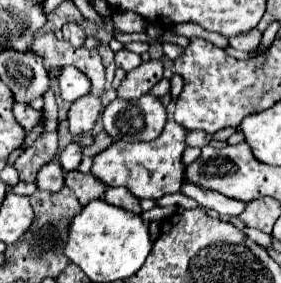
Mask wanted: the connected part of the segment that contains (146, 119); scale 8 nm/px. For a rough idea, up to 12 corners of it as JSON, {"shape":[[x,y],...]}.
{"shape":[[149,93],[115,99],[103,125],[115,141],[151,141],[165,107]]}

